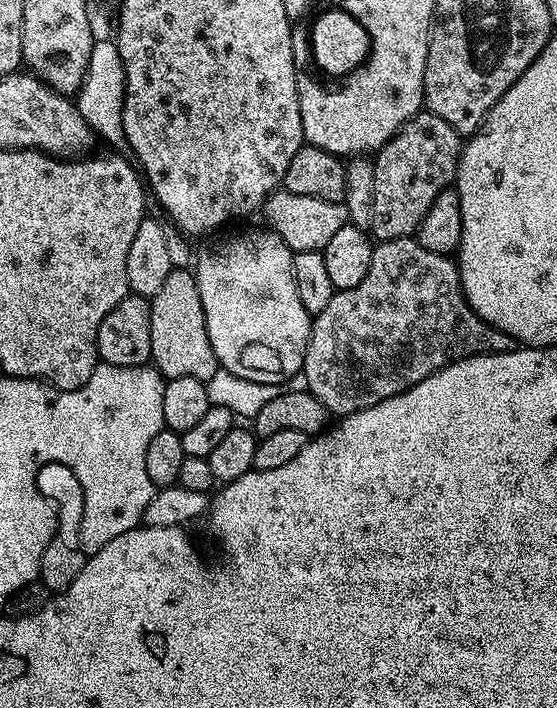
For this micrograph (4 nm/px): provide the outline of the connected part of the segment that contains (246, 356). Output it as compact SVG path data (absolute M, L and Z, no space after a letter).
M271 230L263 231L244 232L241 236L228 236L225 240L218 241L213 248L206 249L197 258L194 275L196 277L196 285L198 286L198 294L202 298L202 310L206 318L206 334L210 338L210 346L216 355L217 365L223 371L230 374L238 374L238 378L246 378L250 382L283 385L285 383L284 380L290 379L291 376L299 377L301 375L304 359L306 358L306 346L312 333L313 317L309 316L306 306L302 306L302 298L298 298L298 286L294 286L294 266L292 265L294 253L292 249L286 246L286 242L282 242L282 238L276 232Z

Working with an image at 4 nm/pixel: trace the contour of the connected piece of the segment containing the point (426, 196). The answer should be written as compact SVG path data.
M421 110L417 116L407 120L382 145L372 160L374 166L374 210L372 211L374 222L370 232L377 241L397 240L415 233L422 218L426 218L430 206L434 206L434 198L438 198L438 194L442 194L447 188L453 187L460 161L461 147L462 138L456 133L454 126L450 126L450 122L442 122L442 118L438 118L438 114L427 110Z

